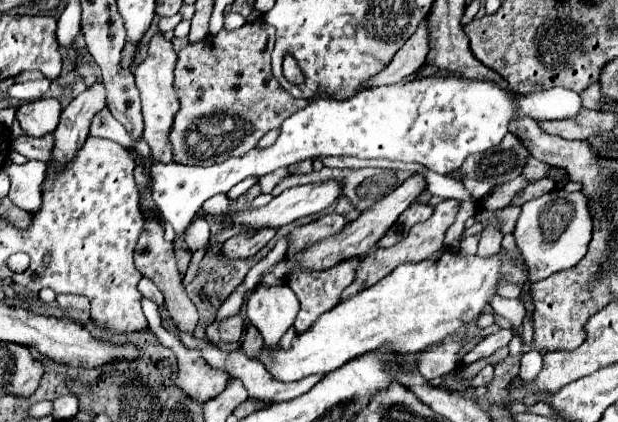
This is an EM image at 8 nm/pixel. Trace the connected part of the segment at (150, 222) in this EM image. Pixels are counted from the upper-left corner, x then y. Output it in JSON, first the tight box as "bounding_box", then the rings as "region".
{"bounding_box":[135,215,197,335],"region":[[[145,215],[145,233],[139,237],[139,243],[137,243],[137,249],[135,249],[135,265],[145,277],[155,281],[155,285],[163,291],[165,303],[167,303],[167,309],[169,309],[169,315],[171,315],[175,327],[181,333],[193,335],[193,329],[197,325],[197,309],[195,309],[195,305],[191,303],[191,299],[187,297],[187,293],[181,285],[181,275],[179,275],[179,269],[175,265],[173,243],[163,239],[163,227],[153,215]]]}

